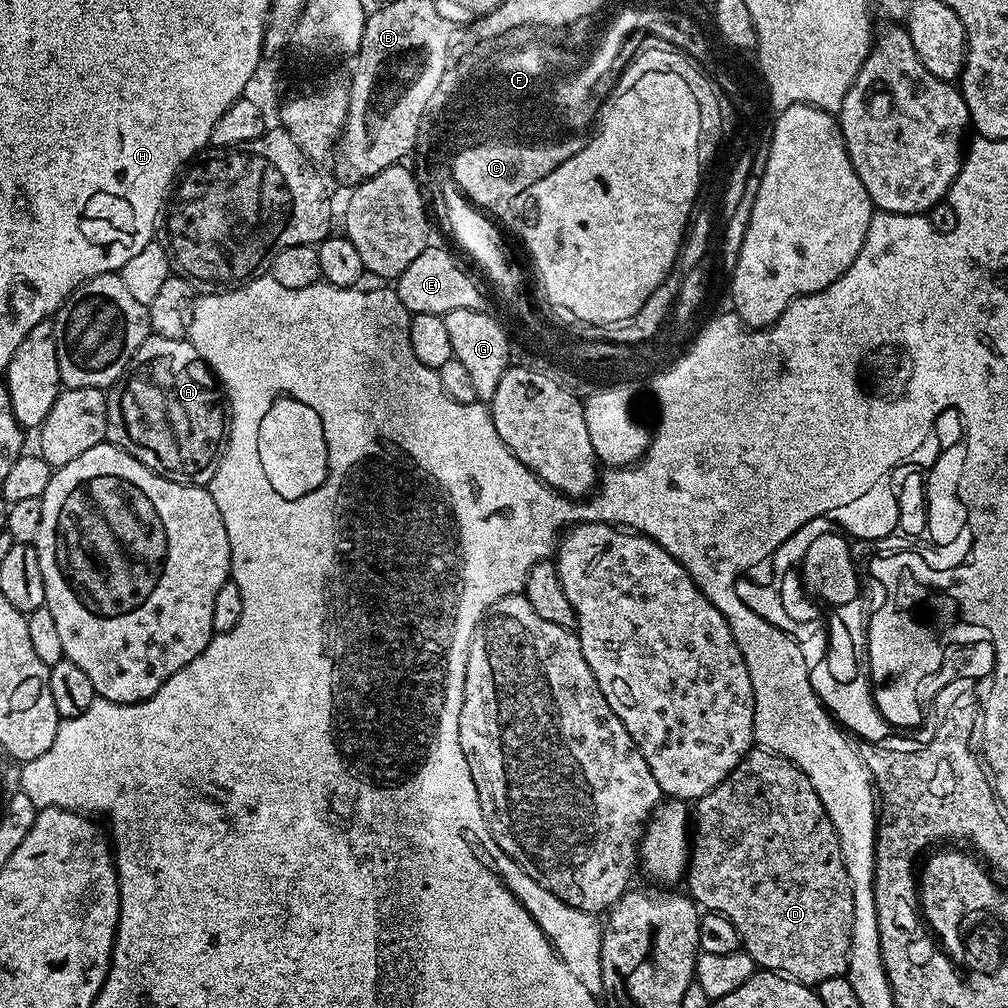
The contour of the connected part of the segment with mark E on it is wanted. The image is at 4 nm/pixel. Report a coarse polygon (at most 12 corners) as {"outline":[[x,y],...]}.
{"outline":[[426,247],[394,280],[410,314],[483,309],[472,276]]}

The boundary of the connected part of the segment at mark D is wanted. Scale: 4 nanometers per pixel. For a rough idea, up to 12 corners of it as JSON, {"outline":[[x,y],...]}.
{"outline":[[749,751],[695,801],[687,891],[753,965],[848,970],[854,898],[808,775]]}

